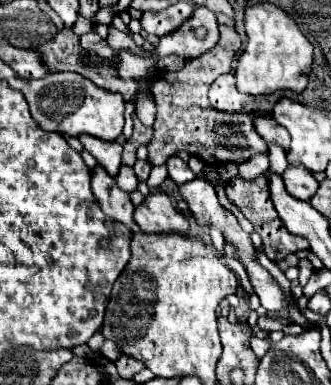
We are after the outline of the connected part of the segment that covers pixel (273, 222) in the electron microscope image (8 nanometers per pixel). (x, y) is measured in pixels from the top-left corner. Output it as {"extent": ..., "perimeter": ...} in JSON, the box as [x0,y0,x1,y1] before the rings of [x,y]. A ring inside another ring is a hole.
{"extent":[227,175,309,261],"perimeter":[[[259,175],[255,177],[255,181],[243,181],[241,177],[235,177],[227,183],[227,197],[241,209],[241,213],[253,223],[255,231],[261,235],[263,239],[263,251],[265,255],[271,259],[271,261],[281,261],[285,259],[287,255],[291,253],[297,253],[299,249],[303,247],[309,247],[307,239],[305,237],[295,237],[293,233],[287,233],[285,225],[281,223],[273,203],[271,203],[271,197],[269,197],[269,187],[267,187],[267,177],[265,175]]]}

